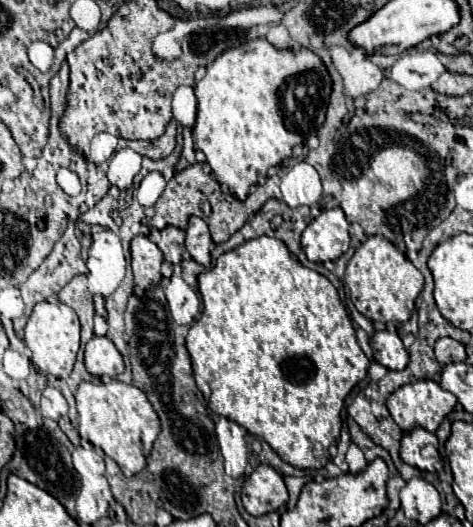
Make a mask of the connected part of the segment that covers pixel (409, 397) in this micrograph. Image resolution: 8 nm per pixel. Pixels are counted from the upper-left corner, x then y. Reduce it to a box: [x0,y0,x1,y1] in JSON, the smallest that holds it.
[386,379,456,433]

